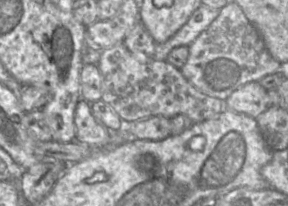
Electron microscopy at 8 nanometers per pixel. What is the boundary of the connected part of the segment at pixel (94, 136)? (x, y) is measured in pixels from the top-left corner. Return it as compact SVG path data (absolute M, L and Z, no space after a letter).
M80 99L74 114L76 126L75 141L93 148L107 148L111 143L111 133L92 114L91 104Z

